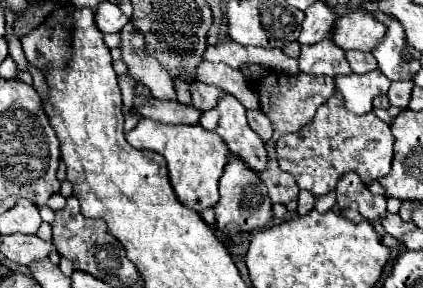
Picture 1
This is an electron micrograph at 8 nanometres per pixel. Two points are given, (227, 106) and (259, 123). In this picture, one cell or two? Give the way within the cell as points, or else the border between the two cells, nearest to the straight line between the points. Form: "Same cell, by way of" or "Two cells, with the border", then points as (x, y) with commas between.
Two cells, with the border (247, 110), (246, 117), (250, 129), (254, 131), (254, 133), (257, 133), (260, 136), (260, 139), (262, 139), (263, 142), (265, 142)

